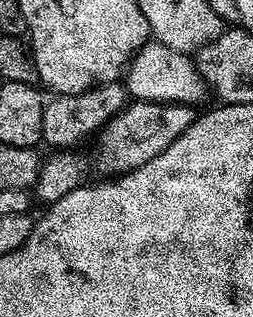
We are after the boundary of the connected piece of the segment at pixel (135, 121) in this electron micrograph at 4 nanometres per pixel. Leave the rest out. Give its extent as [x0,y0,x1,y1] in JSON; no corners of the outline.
[97,102,195,177]

